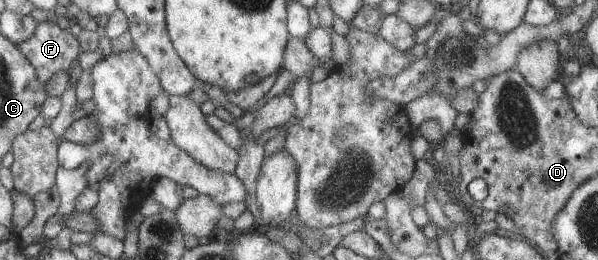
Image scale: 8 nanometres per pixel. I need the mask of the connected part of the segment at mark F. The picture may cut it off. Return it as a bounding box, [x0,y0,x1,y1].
[19,19,81,83]

